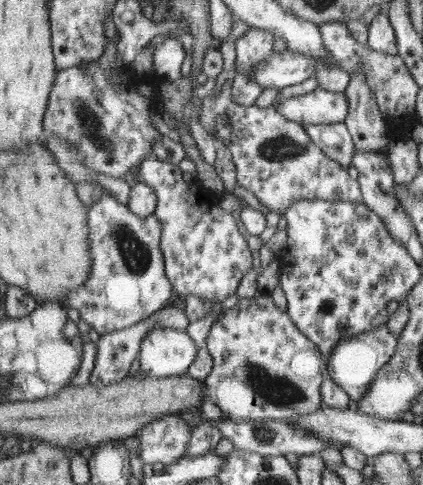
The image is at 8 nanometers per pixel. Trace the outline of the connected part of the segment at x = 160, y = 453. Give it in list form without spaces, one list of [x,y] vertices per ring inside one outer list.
[[[176,414],[147,423],[140,430],[141,457],[144,466],[162,463],[166,468],[186,458],[187,442],[193,428]]]

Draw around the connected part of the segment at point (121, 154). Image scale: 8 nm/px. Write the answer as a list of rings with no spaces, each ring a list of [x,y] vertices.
[[[86,61],[85,65],[78,65],[58,72],[55,84],[48,100],[47,112],[44,114],[43,138],[54,133],[58,137],[64,137],[67,144],[74,145],[74,149],[80,153],[80,159],[92,167],[98,173],[104,173],[110,177],[124,178],[132,166],[140,166],[144,157],[153,154],[152,144],[155,139],[163,136],[151,121],[151,113],[157,111],[154,106],[156,100],[142,95],[126,96],[116,92],[110,81],[104,76],[104,69],[96,61]]]

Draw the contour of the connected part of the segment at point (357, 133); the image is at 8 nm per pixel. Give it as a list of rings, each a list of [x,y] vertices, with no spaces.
[[[352,74],[346,97],[348,114],[344,123],[353,138],[356,150],[380,152],[381,148],[389,146],[391,139],[388,128],[363,75]]]

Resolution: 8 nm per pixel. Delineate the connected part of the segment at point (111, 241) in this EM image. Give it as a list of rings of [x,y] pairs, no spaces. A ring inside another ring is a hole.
[[[102,190],[96,202],[88,206],[91,226],[92,273],[76,290],[62,298],[64,306],[76,308],[80,318],[100,335],[127,329],[147,320],[152,313],[166,307],[174,287],[167,277],[166,263],[160,248],[162,229],[155,213],[148,219],[140,218],[110,192]]]

